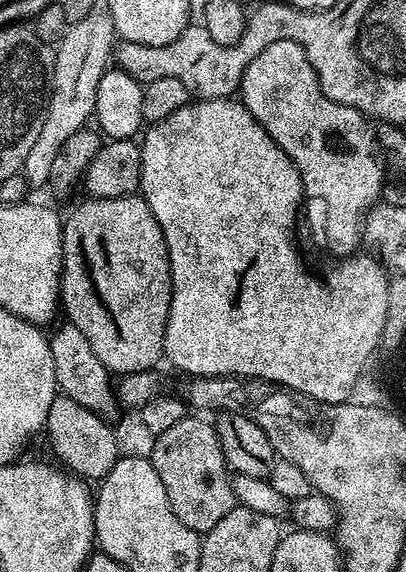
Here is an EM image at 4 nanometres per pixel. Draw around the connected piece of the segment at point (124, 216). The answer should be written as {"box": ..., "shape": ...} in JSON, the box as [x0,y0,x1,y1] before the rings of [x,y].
{"box":[60,195,173,375],"shape":[[[130,195],[128,197],[89,197],[82,205],[77,205],[73,209],[70,217],[64,218],[61,227],[61,295],[60,304],[63,306],[63,313],[66,313],[68,324],[79,327],[83,331],[83,339],[91,343],[91,351],[103,363],[103,367],[108,369],[110,374],[124,375],[126,373],[147,373],[154,368],[153,365],[159,362],[165,355],[165,328],[167,327],[167,315],[171,311],[171,291],[173,290],[173,280],[171,279],[171,263],[169,262],[169,252],[163,231],[151,211],[151,207],[140,195]]]}

